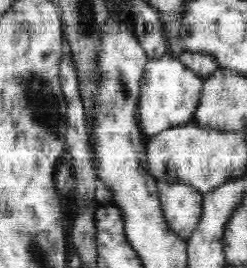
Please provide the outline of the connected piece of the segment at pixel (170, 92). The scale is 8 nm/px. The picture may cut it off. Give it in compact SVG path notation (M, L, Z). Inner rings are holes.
M166 54L160 58L150 58L144 67L138 107L139 127L144 136L151 137L169 128L192 122L204 82L197 72L186 68L179 57Z

